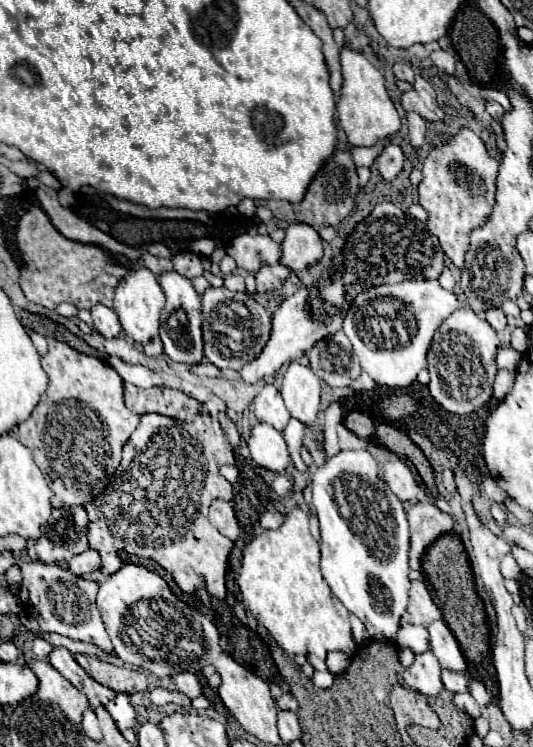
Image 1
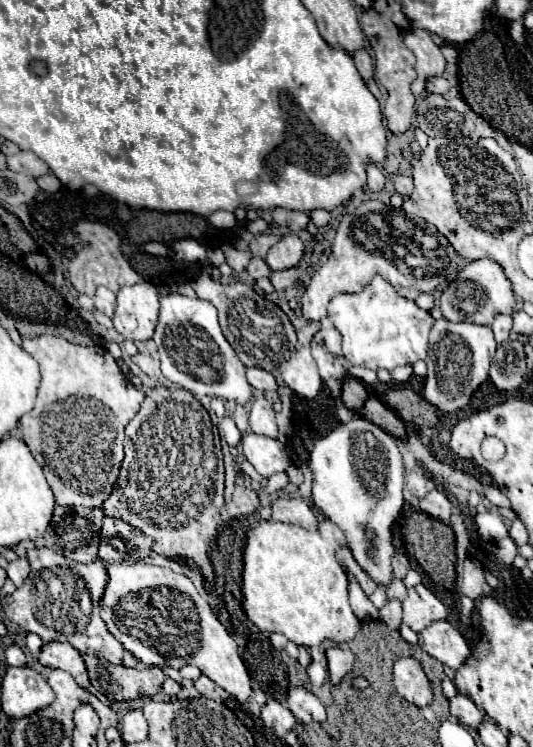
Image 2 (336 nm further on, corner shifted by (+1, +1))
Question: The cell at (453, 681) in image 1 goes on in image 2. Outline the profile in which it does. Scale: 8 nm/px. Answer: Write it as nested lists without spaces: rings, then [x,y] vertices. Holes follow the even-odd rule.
[[[457,694],[455,698],[449,700],[449,704],[451,704],[451,714],[461,722],[461,726],[477,730],[481,726],[481,720],[485,720],[483,714],[477,710],[477,706],[467,696]]]

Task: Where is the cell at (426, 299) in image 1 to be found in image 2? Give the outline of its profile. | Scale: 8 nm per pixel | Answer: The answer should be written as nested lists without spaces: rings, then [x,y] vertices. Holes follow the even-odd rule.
[[[375,276],[361,292],[337,294],[329,302],[327,316],[343,338],[343,356],[355,366],[393,370],[423,360],[427,354],[427,338],[433,326],[431,314],[421,310],[413,300],[399,296],[381,276]]]

